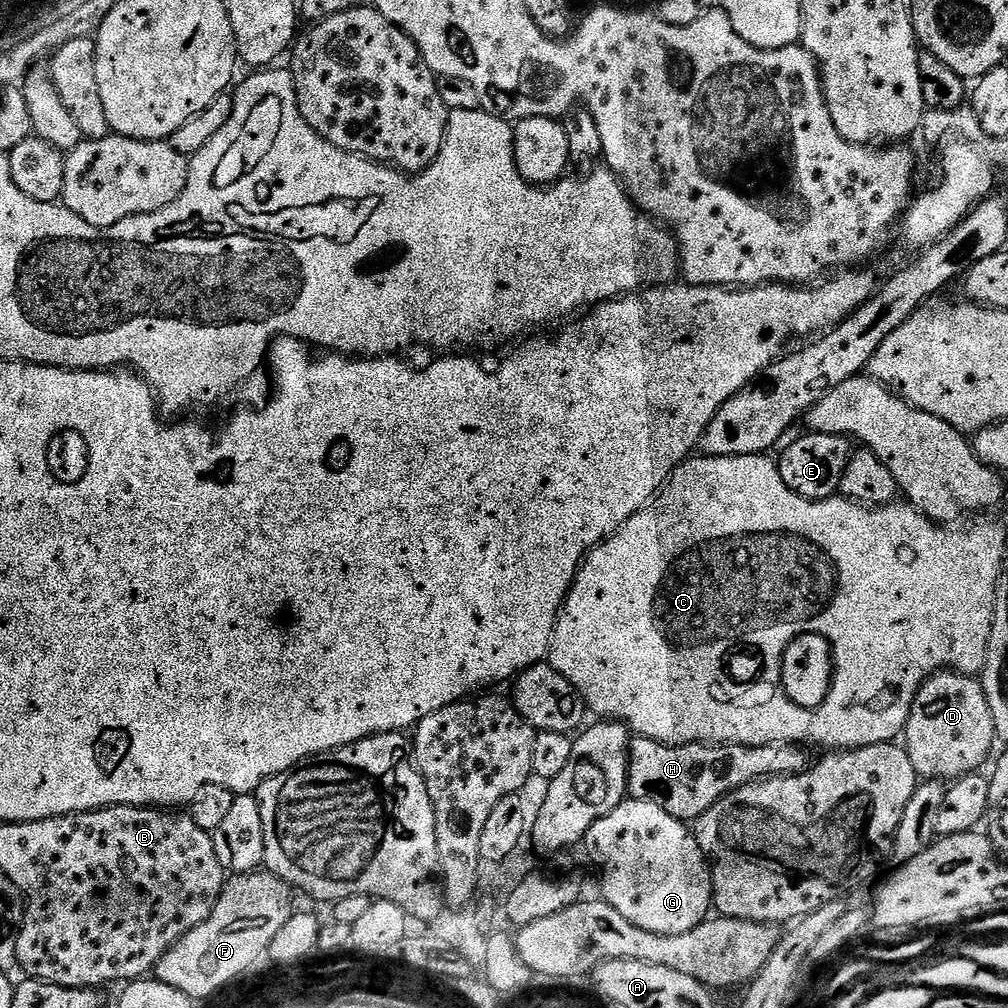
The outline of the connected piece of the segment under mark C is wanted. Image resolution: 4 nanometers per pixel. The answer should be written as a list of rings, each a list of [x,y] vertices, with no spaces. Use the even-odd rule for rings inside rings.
[[[761,454],[759,456],[705,456],[697,455],[689,458],[683,464],[678,465],[672,471],[672,477],[668,483],[660,489],[655,500],[647,504],[638,514],[634,514],[626,521],[614,535],[600,541],[587,556],[584,557],[579,568],[576,569],[576,580],[572,583],[572,588],[568,591],[568,596],[564,600],[564,607],[560,609],[560,615],[556,618],[554,634],[548,647],[547,663],[552,665],[566,682],[570,682],[578,690],[578,694],[584,699],[589,713],[597,712],[597,717],[604,720],[615,720],[621,724],[628,725],[629,729],[636,736],[644,736],[648,740],[657,740],[660,744],[694,744],[697,742],[707,742],[709,744],[741,744],[751,748],[761,748],[767,744],[802,744],[813,746],[812,744],[825,744],[828,750],[847,750],[849,748],[865,748],[871,744],[886,744],[895,741],[903,733],[906,722],[910,718],[910,710],[918,690],[924,685],[925,680],[935,672],[941,670],[951,670],[953,672],[963,672],[966,676],[976,676],[984,671],[984,653],[988,646],[990,630],[992,629],[992,611],[996,605],[996,587],[1000,585],[1000,574],[1005,571],[1004,564],[1004,532],[996,524],[976,524],[969,532],[951,532],[951,527],[941,526],[935,520],[929,520],[921,512],[910,510],[908,512],[888,512],[892,510],[857,510],[858,505],[855,500],[845,500],[843,496],[837,494],[828,500],[811,500],[802,498],[782,482],[780,465],[775,459],[771,460],[771,455]],[[804,628],[816,628],[818,632],[828,632],[832,640],[836,640],[836,659],[838,662],[839,679],[836,679],[835,689],[832,693],[832,700],[820,708],[820,712],[800,712],[800,708],[791,708],[788,700],[784,700],[784,695],[780,688],[777,688],[775,681],[778,679],[778,670],[783,660],[783,652],[788,644],[795,638],[796,634],[804,634]]]

